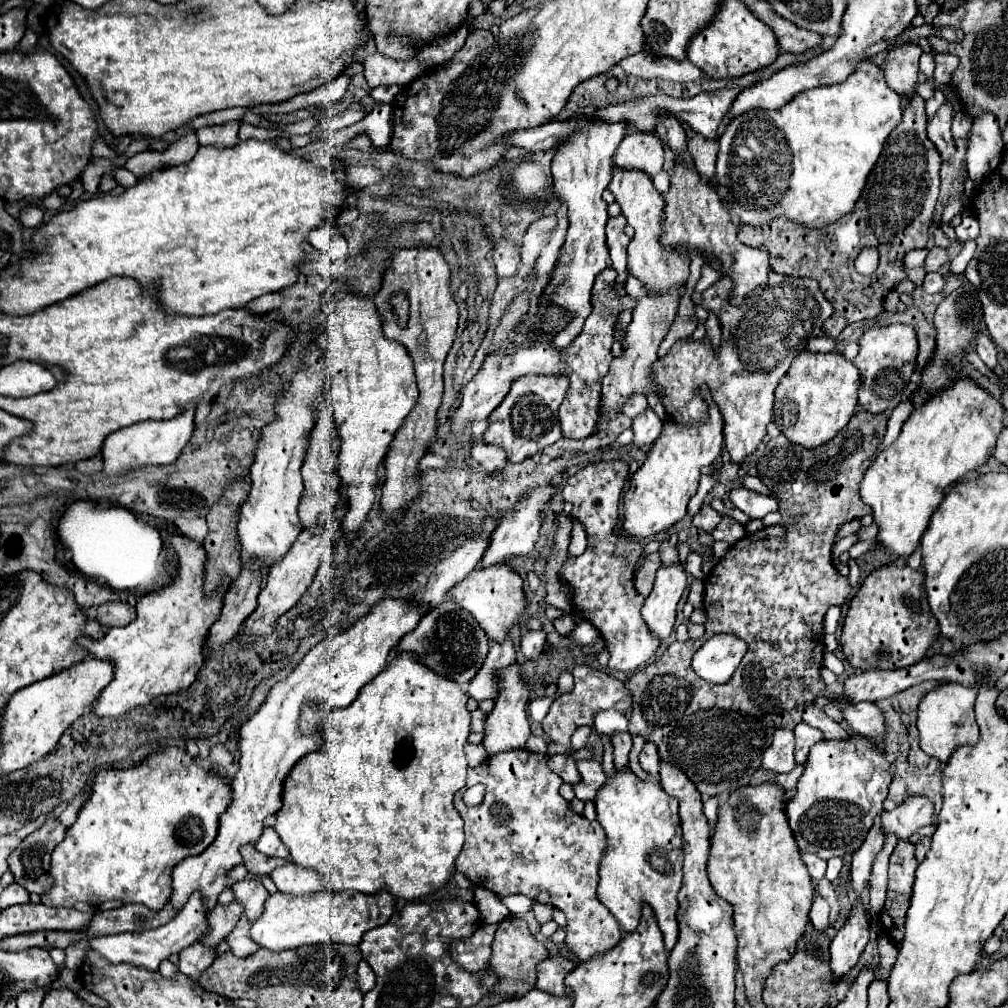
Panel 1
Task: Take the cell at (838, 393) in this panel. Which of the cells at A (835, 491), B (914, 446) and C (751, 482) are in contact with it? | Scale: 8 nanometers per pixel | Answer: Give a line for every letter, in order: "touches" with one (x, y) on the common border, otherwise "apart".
A: touches (822, 443)
B: apart
C: apart

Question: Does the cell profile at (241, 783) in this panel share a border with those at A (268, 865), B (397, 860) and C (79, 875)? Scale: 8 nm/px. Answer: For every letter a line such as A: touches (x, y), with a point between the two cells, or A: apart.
A: touches (240, 850)
B: touches (302, 757)
C: touches (206, 847)

